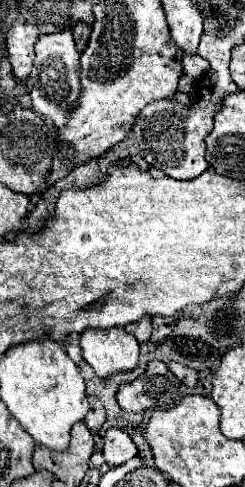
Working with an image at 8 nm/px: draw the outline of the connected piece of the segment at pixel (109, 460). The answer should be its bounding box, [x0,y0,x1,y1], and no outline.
[101,427,137,467]

